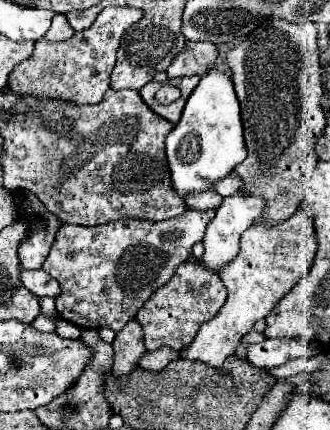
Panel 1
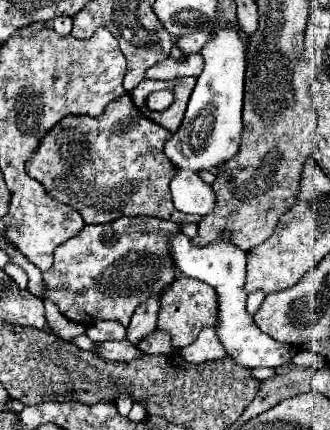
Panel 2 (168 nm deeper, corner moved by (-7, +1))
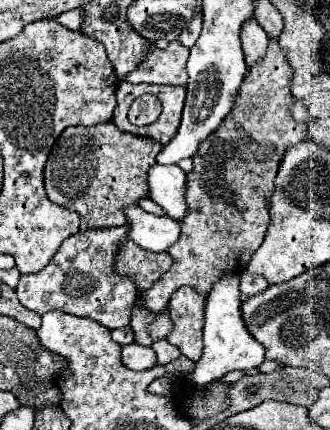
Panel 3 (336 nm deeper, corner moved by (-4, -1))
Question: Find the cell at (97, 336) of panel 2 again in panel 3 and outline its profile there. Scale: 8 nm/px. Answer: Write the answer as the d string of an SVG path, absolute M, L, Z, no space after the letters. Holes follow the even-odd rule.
M129 326L111 330L111 336L113 336L113 340L115 340L117 344L121 344L121 346L125 346L125 344L131 344L131 342L133 342L133 332L131 332L131 328L129 328Z

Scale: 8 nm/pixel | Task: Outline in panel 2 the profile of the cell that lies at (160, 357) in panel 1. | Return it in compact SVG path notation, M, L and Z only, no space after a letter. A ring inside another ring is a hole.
M154 330L146 334L136 344L144 354L170 354L174 348L170 346L170 334L166 330Z

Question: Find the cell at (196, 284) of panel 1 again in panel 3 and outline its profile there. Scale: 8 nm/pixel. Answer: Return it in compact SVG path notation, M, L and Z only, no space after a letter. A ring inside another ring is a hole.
M181 286L169 300L167 306L169 318L173 322L173 332L167 336L167 342L177 346L181 354L197 362L203 352L203 312L205 296L195 292L191 286Z

